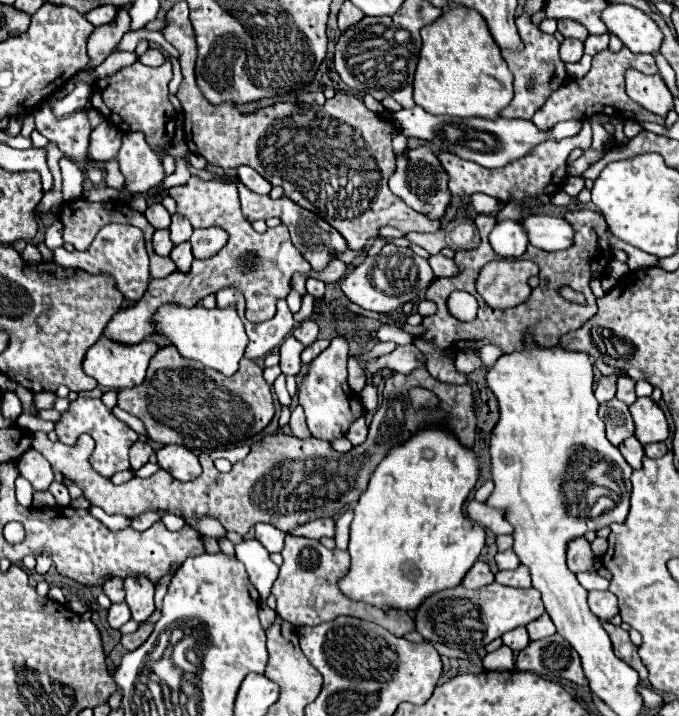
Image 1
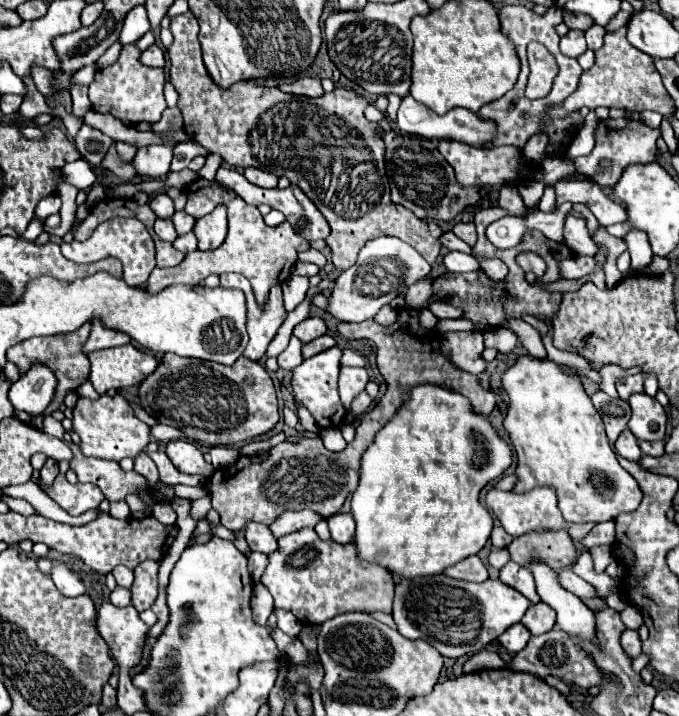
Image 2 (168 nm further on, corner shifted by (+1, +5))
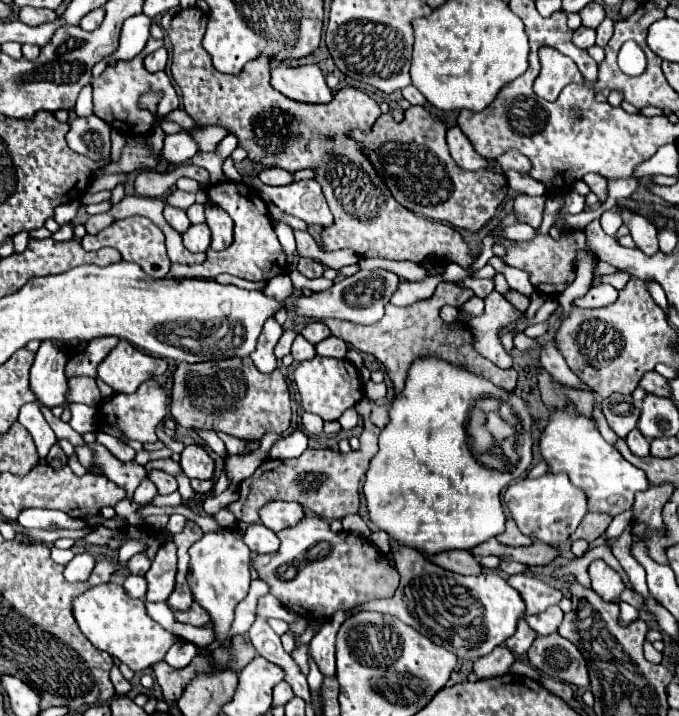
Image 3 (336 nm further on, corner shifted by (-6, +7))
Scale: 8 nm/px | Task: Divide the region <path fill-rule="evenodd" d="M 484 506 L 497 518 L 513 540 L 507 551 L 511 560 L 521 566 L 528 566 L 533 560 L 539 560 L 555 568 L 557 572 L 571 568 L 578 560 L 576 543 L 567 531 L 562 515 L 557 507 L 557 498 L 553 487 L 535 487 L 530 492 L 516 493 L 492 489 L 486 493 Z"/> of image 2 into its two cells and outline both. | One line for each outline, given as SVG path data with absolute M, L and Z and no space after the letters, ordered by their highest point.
M535 487L530 492L516 493L492 489L486 493L484 506L497 518L499 525L513 538L538 530L559 530L566 527L557 507L557 498L553 487Z
M567 527L532 531L513 538L507 547L511 560L518 565L528 566L533 560L539 560L557 572L575 565L579 557L576 550L576 543Z

